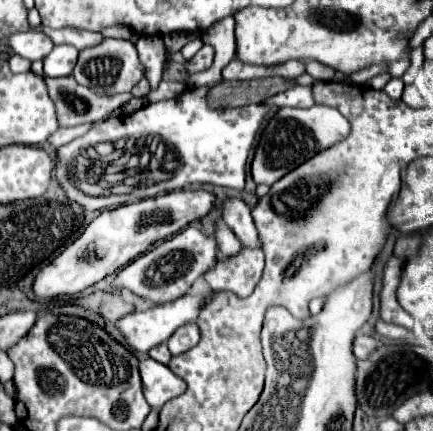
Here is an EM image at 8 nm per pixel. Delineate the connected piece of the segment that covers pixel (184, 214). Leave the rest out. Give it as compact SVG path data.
M177 190L169 194L161 194L155 198L145 198L135 204L119 206L109 212L101 212L85 232L53 260L53 264L45 266L33 284L35 296L41 298L57 298L57 296L75 296L85 288L97 284L105 276L121 270L131 264L139 254L145 254L155 242L169 238L183 230L187 224L205 218L215 208L215 194L207 190Z

